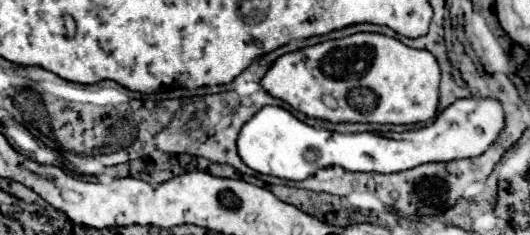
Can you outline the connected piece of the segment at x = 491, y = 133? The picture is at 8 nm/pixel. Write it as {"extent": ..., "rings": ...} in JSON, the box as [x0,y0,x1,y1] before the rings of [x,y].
{"extent":[238,99,504,181],"rings":[[[458,99],[444,109],[432,125],[404,133],[352,133],[340,135],[314,129],[298,121],[290,111],[266,105],[238,133],[238,155],[256,173],[302,181],[322,167],[340,165],[346,171],[396,173],[430,161],[454,161],[482,155],[504,129],[504,109],[498,99]]]}

